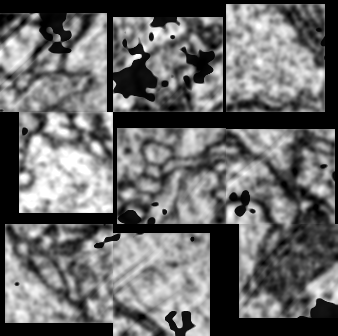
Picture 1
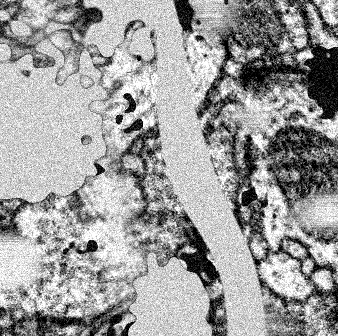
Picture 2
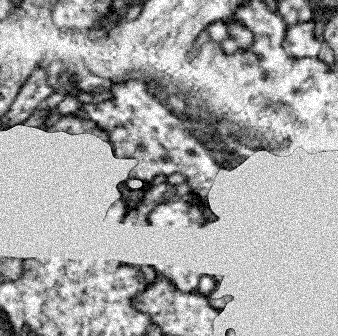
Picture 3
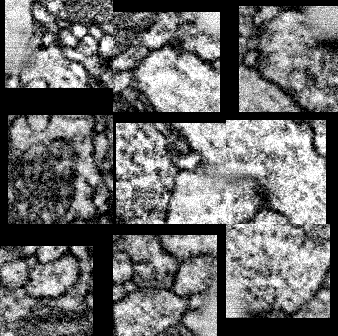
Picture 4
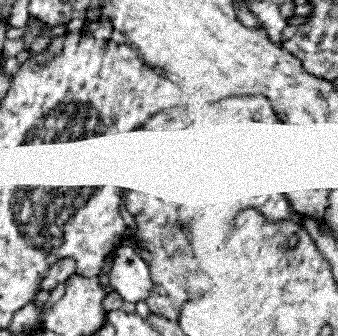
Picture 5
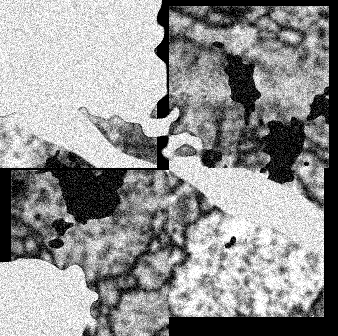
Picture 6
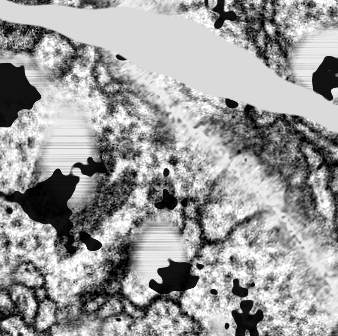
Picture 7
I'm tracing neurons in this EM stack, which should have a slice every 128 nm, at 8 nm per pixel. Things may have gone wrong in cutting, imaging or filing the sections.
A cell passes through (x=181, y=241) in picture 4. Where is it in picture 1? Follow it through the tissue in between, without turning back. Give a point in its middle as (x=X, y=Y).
(x=248, y=177)

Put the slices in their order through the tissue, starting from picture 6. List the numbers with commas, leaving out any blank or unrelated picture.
6, 3, 7, 1, 5, 2, 4

